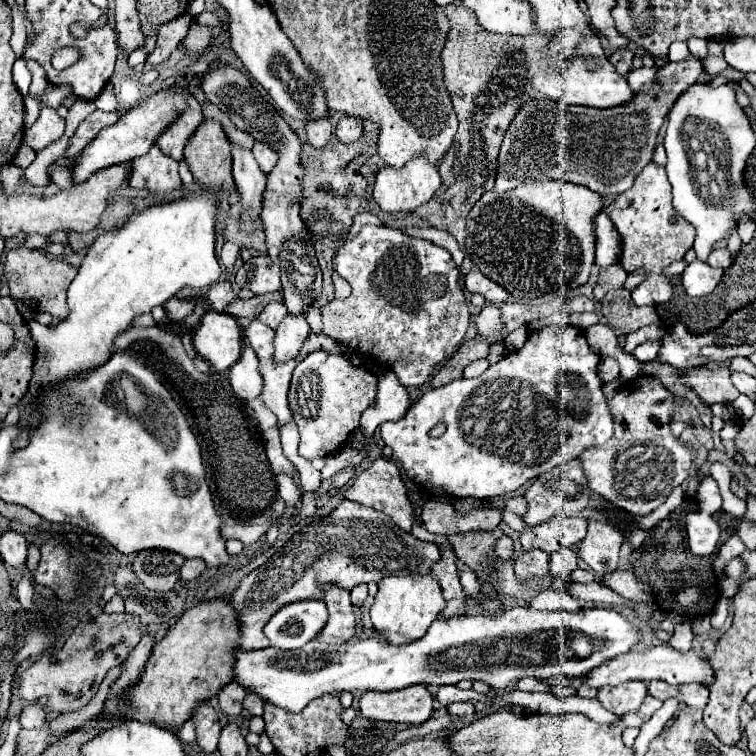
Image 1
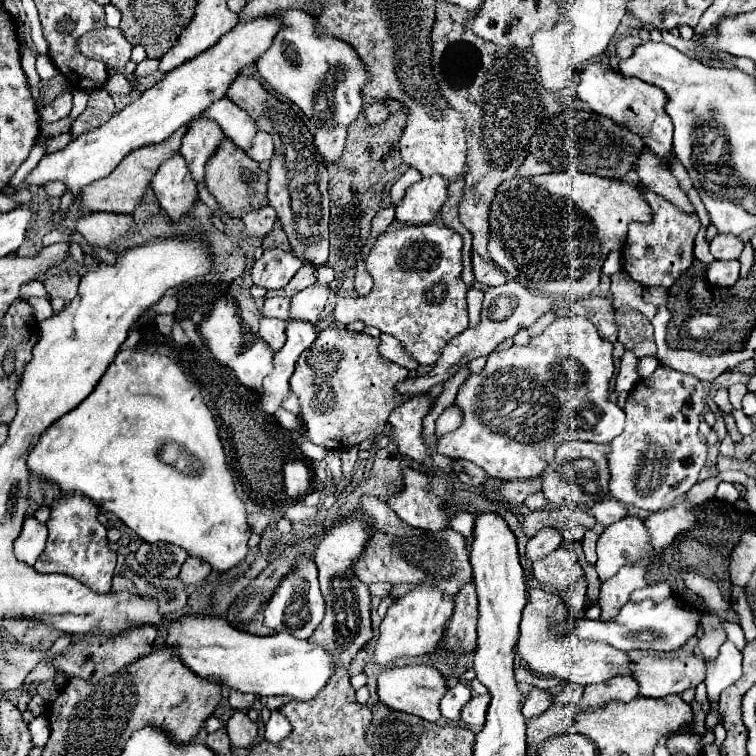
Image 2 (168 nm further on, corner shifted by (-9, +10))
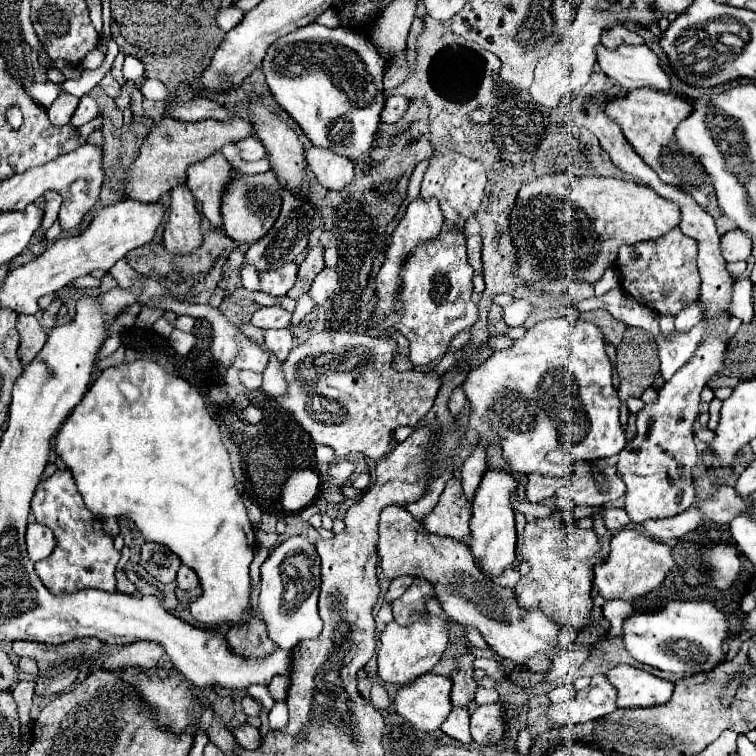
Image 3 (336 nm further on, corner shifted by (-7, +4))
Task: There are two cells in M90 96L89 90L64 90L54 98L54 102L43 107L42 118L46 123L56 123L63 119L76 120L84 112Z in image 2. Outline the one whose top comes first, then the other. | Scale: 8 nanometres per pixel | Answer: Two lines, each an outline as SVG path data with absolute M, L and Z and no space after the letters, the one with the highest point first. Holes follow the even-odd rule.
M73 89L73 108L70 111L70 115L68 115L67 119L70 121L76 120L79 118L80 114L84 112L88 100L91 96L91 91L83 90L83 89Z
M64 90L60 92L54 102L48 104L42 109L42 118L46 123L56 123L63 119L67 119L73 108L73 91Z

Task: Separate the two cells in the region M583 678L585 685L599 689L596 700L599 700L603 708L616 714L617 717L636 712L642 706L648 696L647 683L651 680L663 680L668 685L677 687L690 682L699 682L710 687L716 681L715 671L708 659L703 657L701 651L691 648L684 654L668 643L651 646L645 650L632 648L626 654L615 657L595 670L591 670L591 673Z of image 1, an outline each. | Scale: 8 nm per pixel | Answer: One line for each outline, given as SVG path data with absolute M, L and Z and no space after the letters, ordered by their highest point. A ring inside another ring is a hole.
M668 643L651 646L645 650L632 648L626 654L615 657L602 666L598 666L595 670L591 670L591 673L583 678L585 685L596 689L603 688L603 686L617 686L625 681L633 680L641 680L645 683L651 682L651 680L663 680L668 685L676 685L677 687L690 682L699 682L710 687L716 681L715 671L713 671L708 659L703 657L701 651L691 648L684 654Z
M633 680L612 687L603 686L599 689L596 700L599 700L603 708L620 717L636 712L647 696L647 683Z

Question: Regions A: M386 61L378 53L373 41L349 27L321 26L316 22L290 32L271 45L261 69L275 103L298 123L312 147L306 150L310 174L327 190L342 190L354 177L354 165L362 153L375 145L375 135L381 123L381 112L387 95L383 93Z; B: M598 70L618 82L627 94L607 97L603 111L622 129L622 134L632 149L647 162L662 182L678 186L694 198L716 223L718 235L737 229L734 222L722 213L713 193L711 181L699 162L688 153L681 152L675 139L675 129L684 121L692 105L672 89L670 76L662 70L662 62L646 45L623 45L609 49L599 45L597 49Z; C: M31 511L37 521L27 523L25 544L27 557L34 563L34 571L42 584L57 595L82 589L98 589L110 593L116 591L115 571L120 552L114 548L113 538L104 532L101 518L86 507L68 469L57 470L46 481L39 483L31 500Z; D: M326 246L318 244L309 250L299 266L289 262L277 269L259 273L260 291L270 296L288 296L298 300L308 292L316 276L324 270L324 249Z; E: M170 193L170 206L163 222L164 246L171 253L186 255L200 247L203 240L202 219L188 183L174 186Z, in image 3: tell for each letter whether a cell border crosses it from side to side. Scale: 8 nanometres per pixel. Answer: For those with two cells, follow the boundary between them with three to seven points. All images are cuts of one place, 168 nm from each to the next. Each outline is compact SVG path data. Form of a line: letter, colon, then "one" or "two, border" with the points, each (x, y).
A: two, border (312, 145), (331, 149), (348, 157), (354, 163)
B: two, border (627, 91), (632, 88), (647, 87), (659, 91), (670, 91), (678, 95)
C: two, border (37, 521), (53, 534), (54, 546), (48, 555), (34, 563)
D: two, border (299, 266), (295, 282), (287, 294)
E: one

